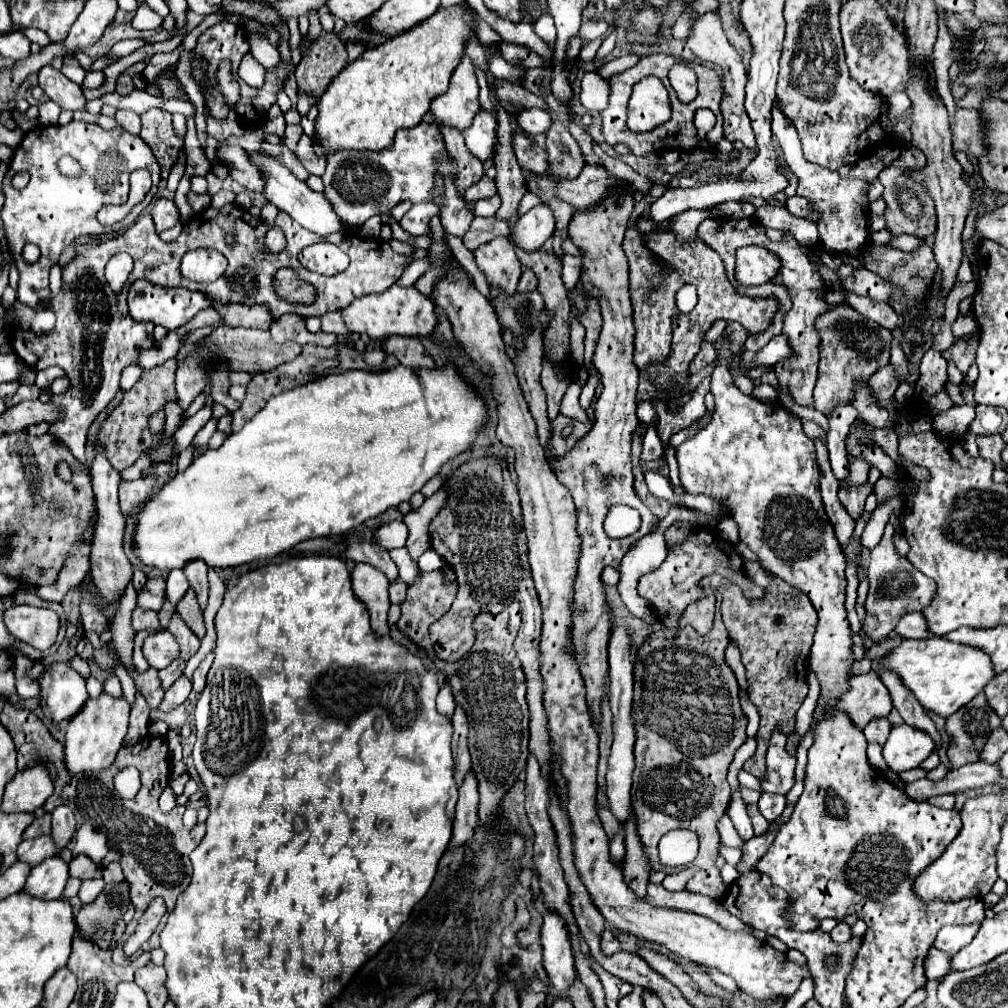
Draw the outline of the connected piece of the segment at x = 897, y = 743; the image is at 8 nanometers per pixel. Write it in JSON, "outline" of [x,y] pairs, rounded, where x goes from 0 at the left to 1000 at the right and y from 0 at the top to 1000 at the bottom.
{"outline":[[[900,717],[888,719],[880,737],[876,739],[876,751],[888,767],[912,761],[928,743],[928,735]]]}

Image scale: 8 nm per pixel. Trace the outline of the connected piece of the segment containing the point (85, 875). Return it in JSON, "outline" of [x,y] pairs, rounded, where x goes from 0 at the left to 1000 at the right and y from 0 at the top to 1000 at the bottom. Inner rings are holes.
{"outline":[[[76,848],[76,850],[68,856],[68,868],[70,868],[70,870],[76,870],[76,872],[80,872],[80,874],[84,874],[84,872],[96,872],[96,870],[100,870],[100,860],[94,858],[88,850]]]}

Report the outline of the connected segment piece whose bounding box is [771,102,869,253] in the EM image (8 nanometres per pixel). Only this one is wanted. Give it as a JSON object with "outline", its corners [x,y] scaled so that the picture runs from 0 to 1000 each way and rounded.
{"outline":[[[769,101],[766,108],[765,129],[770,137],[781,166],[791,174],[791,193],[799,195],[807,209],[813,211],[811,227],[813,227],[813,239],[818,247],[826,247],[830,251],[844,251],[854,247],[862,237],[860,217],[862,217],[862,205],[860,205],[860,180],[846,180],[832,176],[828,170],[820,170],[820,166],[811,166],[809,162],[801,162],[795,152],[795,142],[791,140],[791,132],[785,126],[785,121],[779,116],[775,105]]]}

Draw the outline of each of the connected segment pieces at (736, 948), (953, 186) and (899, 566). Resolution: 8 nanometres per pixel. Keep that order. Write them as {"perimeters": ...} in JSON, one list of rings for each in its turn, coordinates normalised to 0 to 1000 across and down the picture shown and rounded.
{"perimeters":[[[[434,213],[432,217],[428,217],[428,243],[424,247],[424,257],[428,267],[439,267],[439,275],[430,283],[428,289],[428,297],[432,299],[432,303],[436,307],[439,307],[445,314],[445,320],[449,324],[449,332],[451,336],[463,346],[463,350],[467,352],[469,358],[473,358],[479,368],[483,372],[489,374],[489,390],[495,398],[495,422],[493,422],[493,434],[501,443],[507,443],[511,447],[511,467],[515,471],[515,491],[517,491],[517,503],[519,503],[519,515],[521,515],[521,529],[523,529],[523,537],[525,537],[525,561],[529,566],[529,574],[531,574],[531,584],[535,588],[537,600],[539,600],[539,628],[537,628],[537,672],[541,678],[541,688],[539,688],[539,699],[541,699],[541,707],[543,707],[543,715],[545,715],[545,729],[549,739],[549,745],[555,745],[557,755],[559,755],[559,769],[563,773],[563,783],[564,783],[564,811],[566,811],[566,822],[568,822],[568,846],[570,846],[570,860],[576,868],[576,874],[580,876],[582,884],[588,890],[588,896],[592,898],[592,902],[598,906],[600,914],[604,920],[612,920],[618,924],[624,924],[628,928],[632,928],[634,932],[646,934],[646,936],[654,936],[658,939],[662,939],[664,943],[668,943],[670,947],[688,953],[688,955],[697,955],[701,959],[709,959],[715,965],[727,969],[731,973],[731,977],[735,979],[735,983],[743,985],[749,991],[755,993],[769,993],[773,989],[783,991],[791,981],[793,975],[801,969],[805,969],[803,959],[801,957],[793,957],[781,951],[779,945],[769,943],[765,938],[751,934],[747,928],[737,926],[737,924],[721,924],[717,920],[713,920],[707,912],[691,908],[691,906],[684,906],[684,904],[674,904],[674,902],[662,902],[662,900],[650,900],[642,894],[642,890],[632,890],[630,884],[622,878],[616,860],[612,860],[606,850],[604,850],[604,830],[600,828],[596,814],[590,807],[590,785],[592,785],[592,777],[590,777],[590,769],[592,769],[592,753],[594,753],[594,729],[586,719],[586,709],[582,705],[582,697],[580,697],[580,680],[574,668],[574,662],[570,658],[568,646],[566,646],[566,634],[564,634],[564,624],[568,620],[566,614],[566,594],[568,594],[568,576],[570,576],[570,568],[572,568],[572,551],[574,551],[574,533],[570,527],[570,501],[568,495],[563,487],[563,483],[559,483],[559,479],[555,479],[555,475],[551,473],[551,469],[547,467],[543,453],[539,449],[539,443],[535,439],[533,434],[533,424],[531,418],[525,410],[525,404],[519,396],[519,390],[515,386],[513,380],[513,372],[511,372],[511,364],[507,360],[507,356],[501,350],[499,344],[499,336],[497,336],[497,322],[493,320],[493,313],[487,305],[487,301],[471,287],[469,277],[465,275],[465,271],[455,263],[455,259],[451,257],[445,241],[443,241],[443,231],[439,229],[438,223],[438,213]]],[[[906,76],[902,80],[900,94],[906,102],[904,104],[906,106],[906,124],[904,124],[906,144],[912,146],[922,160],[916,170],[902,169],[902,173],[907,179],[908,174],[912,174],[912,178],[920,184],[928,203],[930,203],[930,229],[928,229],[928,237],[926,237],[926,251],[928,251],[930,265],[934,267],[934,299],[938,299],[938,295],[941,293],[941,289],[945,285],[945,279],[947,279],[947,273],[949,273],[949,267],[953,261],[953,229],[955,229],[957,215],[963,207],[963,186],[955,178],[955,166],[951,164],[947,150],[945,150],[939,108],[918,92],[918,82],[914,78]]],[[[882,521],[878,525],[874,539],[862,549],[862,563],[860,563],[862,590],[858,596],[860,612],[856,624],[866,636],[878,634],[888,624],[888,618],[892,618],[896,610],[904,606],[916,606],[916,602],[920,602],[920,598],[924,598],[924,594],[928,592],[928,576],[920,574],[910,563],[904,563],[904,557],[900,553],[894,553],[890,549],[886,529],[888,525]]]]}

